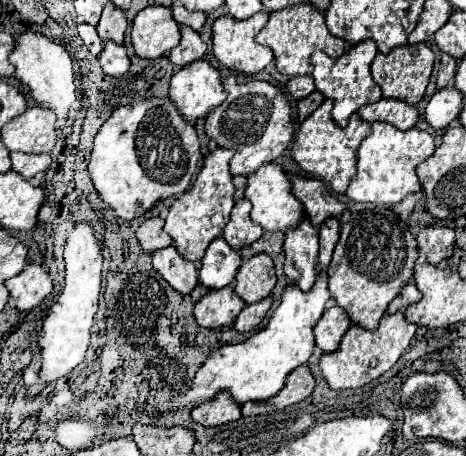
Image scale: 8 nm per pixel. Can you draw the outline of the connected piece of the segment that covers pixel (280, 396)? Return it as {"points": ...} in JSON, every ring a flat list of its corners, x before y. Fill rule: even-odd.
{"points":[[298,366,298,370,292,370,292,374,288,374,284,388,276,396,272,396,270,400,264,400,264,402,246,402,242,406,242,414,256,416,256,414,282,410,290,404,296,404,296,402,308,398,312,394,312,388,314,388,314,378,312,378,308,366]]}

